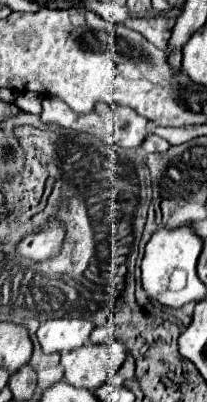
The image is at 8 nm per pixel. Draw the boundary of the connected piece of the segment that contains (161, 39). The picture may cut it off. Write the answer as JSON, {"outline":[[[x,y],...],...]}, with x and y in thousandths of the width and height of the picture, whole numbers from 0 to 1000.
{"outline":[[[812,42],[618,47],[618,52],[599,52],[609,67],[667,72],[667,82],[686,82],[725,107],[744,107],[754,117],[783,117],[783,122],[812,117],[812,97],[831,87],[841,57],[850,57],[850,47],[812,47]]]}

